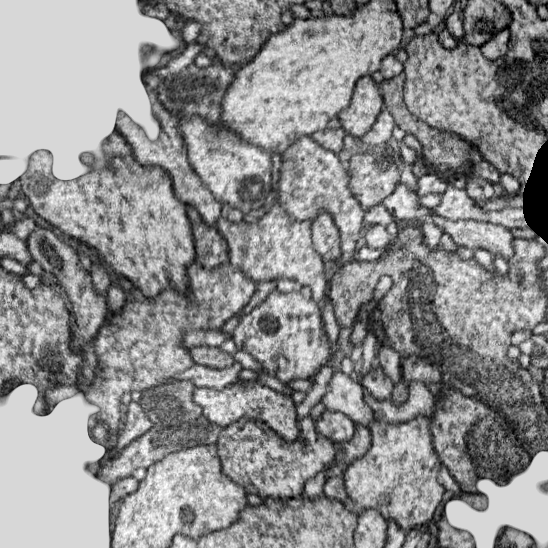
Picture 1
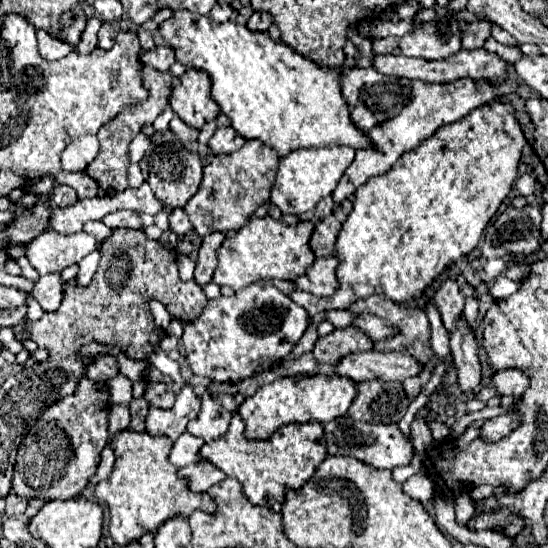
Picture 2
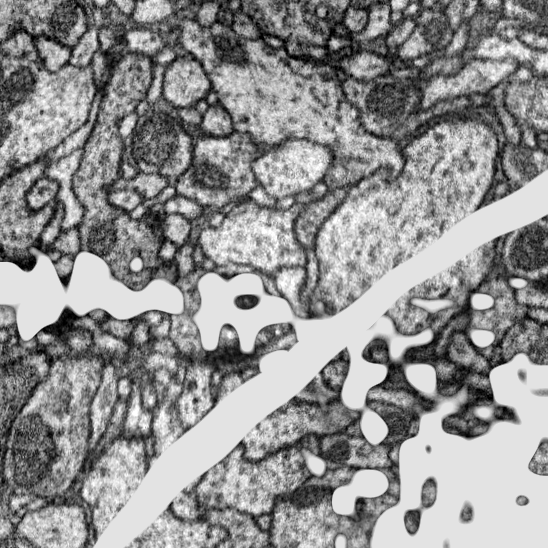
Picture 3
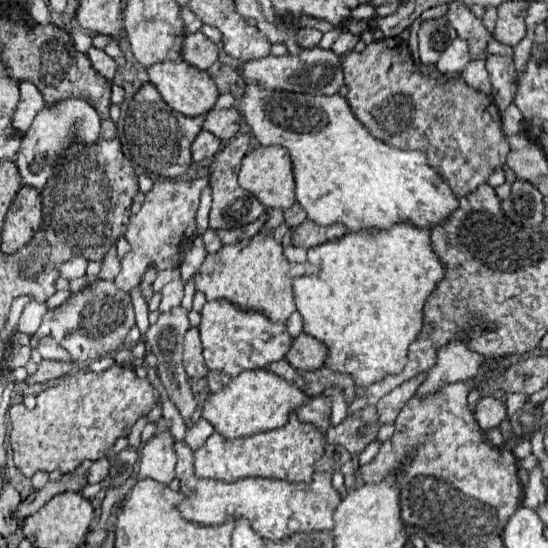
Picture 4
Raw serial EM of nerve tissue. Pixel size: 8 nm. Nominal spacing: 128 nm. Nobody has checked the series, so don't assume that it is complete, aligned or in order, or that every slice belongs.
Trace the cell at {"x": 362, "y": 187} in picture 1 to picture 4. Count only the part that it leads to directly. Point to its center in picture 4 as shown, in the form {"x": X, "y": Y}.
{"x": 159, "y": 139}

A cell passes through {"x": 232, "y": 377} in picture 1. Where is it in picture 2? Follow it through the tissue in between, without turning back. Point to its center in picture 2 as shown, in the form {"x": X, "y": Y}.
{"x": 362, "y": 366}

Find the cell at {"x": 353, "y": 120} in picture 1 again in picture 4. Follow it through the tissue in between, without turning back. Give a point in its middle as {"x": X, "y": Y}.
{"x": 189, "y": 91}

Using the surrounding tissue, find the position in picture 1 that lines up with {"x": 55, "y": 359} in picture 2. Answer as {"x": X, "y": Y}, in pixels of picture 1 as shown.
{"x": 487, "y": 354}

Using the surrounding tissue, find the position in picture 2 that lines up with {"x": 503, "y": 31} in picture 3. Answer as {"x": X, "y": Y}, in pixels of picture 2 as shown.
{"x": 522, "y": 43}

